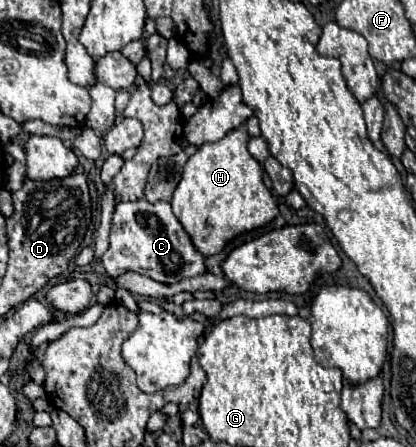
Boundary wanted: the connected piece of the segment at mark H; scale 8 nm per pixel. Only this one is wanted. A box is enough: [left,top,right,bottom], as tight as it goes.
[173,128,279,256]

